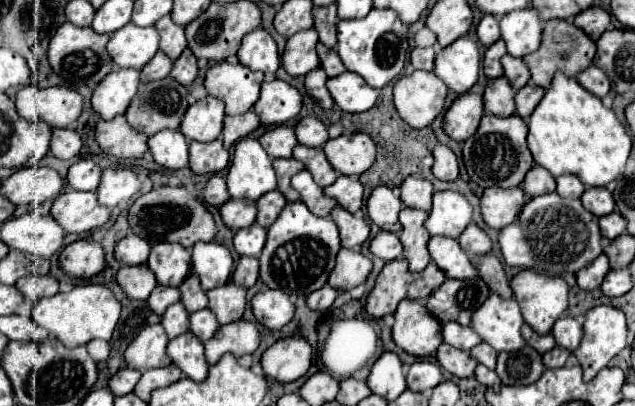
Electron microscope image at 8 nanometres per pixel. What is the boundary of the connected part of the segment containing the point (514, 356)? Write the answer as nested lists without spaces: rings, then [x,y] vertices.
[[[524,346],[518,352],[498,354],[496,374],[500,376],[502,384],[508,384],[508,386],[532,384],[542,376],[544,370],[546,366],[542,362],[542,354],[536,352],[532,346]]]

